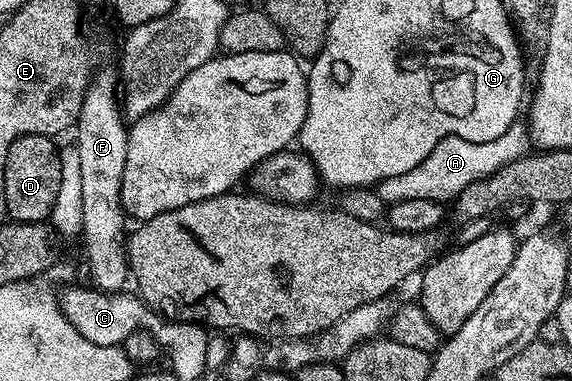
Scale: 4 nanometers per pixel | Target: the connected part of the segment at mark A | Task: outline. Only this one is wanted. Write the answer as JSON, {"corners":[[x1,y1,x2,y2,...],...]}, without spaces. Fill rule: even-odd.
{"corners":[[524,123,512,124,506,135,498,135,498,139,490,139,490,143,470,143,470,139,449,135,436,144,434,151,430,151,430,155,426,155,426,159,422,159,418,167,406,171,404,175,384,177,374,191,385,203,408,199,448,203,469,187,470,183,494,175,500,168,527,154,530,149,528,145,530,146,530,130]]}

